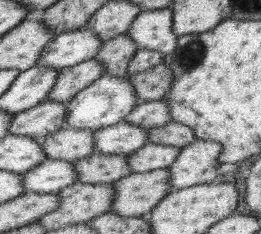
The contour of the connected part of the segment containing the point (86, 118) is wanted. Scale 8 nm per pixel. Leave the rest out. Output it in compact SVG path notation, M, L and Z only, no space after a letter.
M127 72L123 77L103 74L100 79L91 83L86 89L79 91L71 98L71 101L66 102L65 127L92 129L96 132L101 128L123 121L124 117L139 104L137 94L135 94L128 77Z

